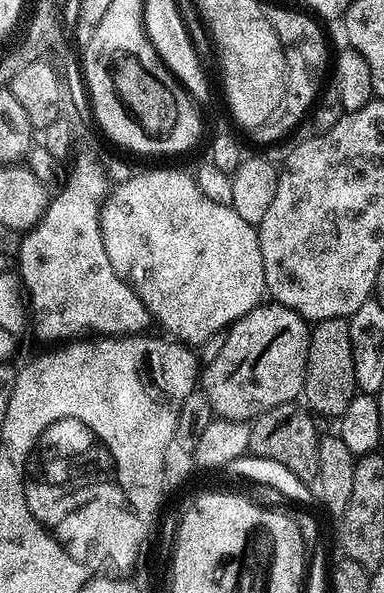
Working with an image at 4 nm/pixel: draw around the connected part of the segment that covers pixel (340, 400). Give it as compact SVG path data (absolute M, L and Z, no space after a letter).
M327 318L316 321L309 334L304 403L318 417L321 415L339 418L343 414L343 410L347 410L347 406L351 406L351 398L358 395L358 392L357 379L355 378L355 358L351 354L348 319Z

